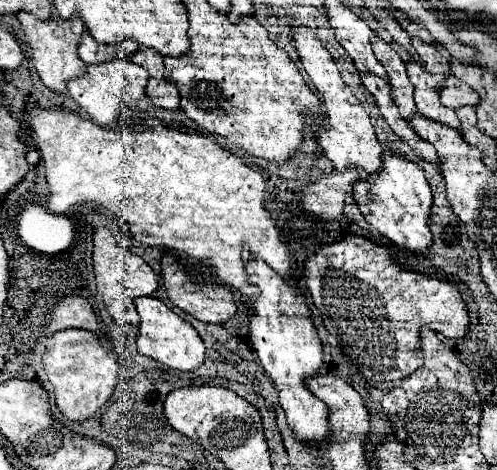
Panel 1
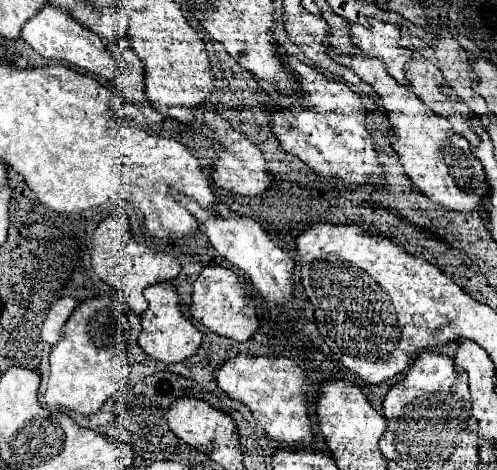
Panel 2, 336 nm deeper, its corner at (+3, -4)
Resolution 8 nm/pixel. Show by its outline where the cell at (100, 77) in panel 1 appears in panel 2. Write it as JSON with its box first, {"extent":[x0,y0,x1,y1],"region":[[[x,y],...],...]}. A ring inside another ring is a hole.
{"extent":[22,3,120,79],"region":[[[46,3],[32,19],[28,19],[28,23],[22,25],[22,39],[36,53],[40,53],[50,61],[66,61],[104,79],[114,79],[116,71],[120,71],[120,65],[116,63],[116,59],[112,59],[112,55],[108,55],[100,37],[90,29],[86,29],[84,25],[80,25],[64,7]]]}

